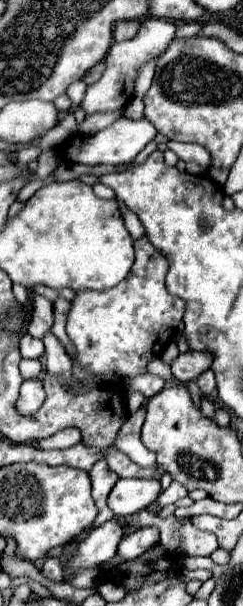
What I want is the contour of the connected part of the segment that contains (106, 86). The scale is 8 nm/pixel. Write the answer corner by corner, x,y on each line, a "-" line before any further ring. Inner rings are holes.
147,17
141,21
141,27
139,27
139,33
135,35
135,39
113,43
113,47
109,49
107,59
105,59
103,77
97,83
87,87
85,99
81,101
81,107
85,109
85,113
91,115
91,113
99,113
99,111
121,111
133,97
139,67
153,61
155,57
159,57
169,47
169,43
175,37
175,29
177,27
173,21

